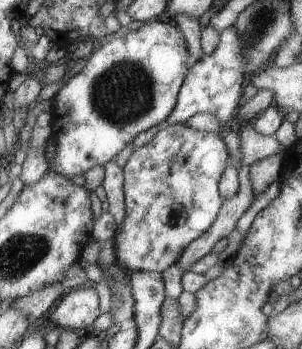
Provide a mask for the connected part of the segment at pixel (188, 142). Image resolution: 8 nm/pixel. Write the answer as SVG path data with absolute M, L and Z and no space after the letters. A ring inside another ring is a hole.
M164 124L151 141L142 147L134 148L129 156L127 163L122 167L124 171L124 196L125 196L125 215L123 221L118 225L117 233L113 239L115 250L115 263L128 272L164 272L170 265L177 264L182 251L192 241L195 241L208 227L217 219L223 198L221 197L218 183L227 166L229 166L230 153L222 135L208 134L195 131L185 124Z

